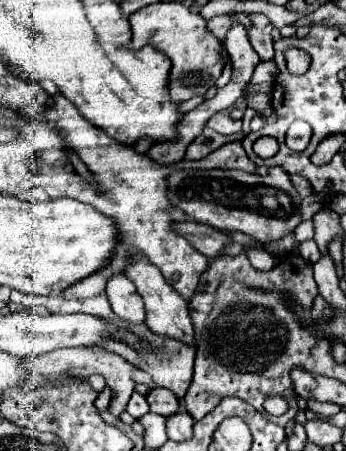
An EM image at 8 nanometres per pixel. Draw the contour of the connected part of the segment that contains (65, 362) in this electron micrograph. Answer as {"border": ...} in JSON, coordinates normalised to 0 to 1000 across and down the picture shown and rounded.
{"border":[[[182,772],[182,776],[153,776],[153,780],[136,780],[136,785],[118,785],[118,789],[90,789],[78,794],[72,803],[84,812],[84,820],[107,820],[118,829],[176,829],[188,820],[205,820],[211,829],[234,829],[234,838],[251,838],[263,829],[292,829],[309,847],[309,860],[327,869],[327,882],[321,882],[321,896],[315,896],[315,914],[344,927],[355,914],[361,914],[361,900],[384,874],[384,825],[390,825],[390,812],[361,798],[355,789],[344,785],[327,785],[303,772]]]}

